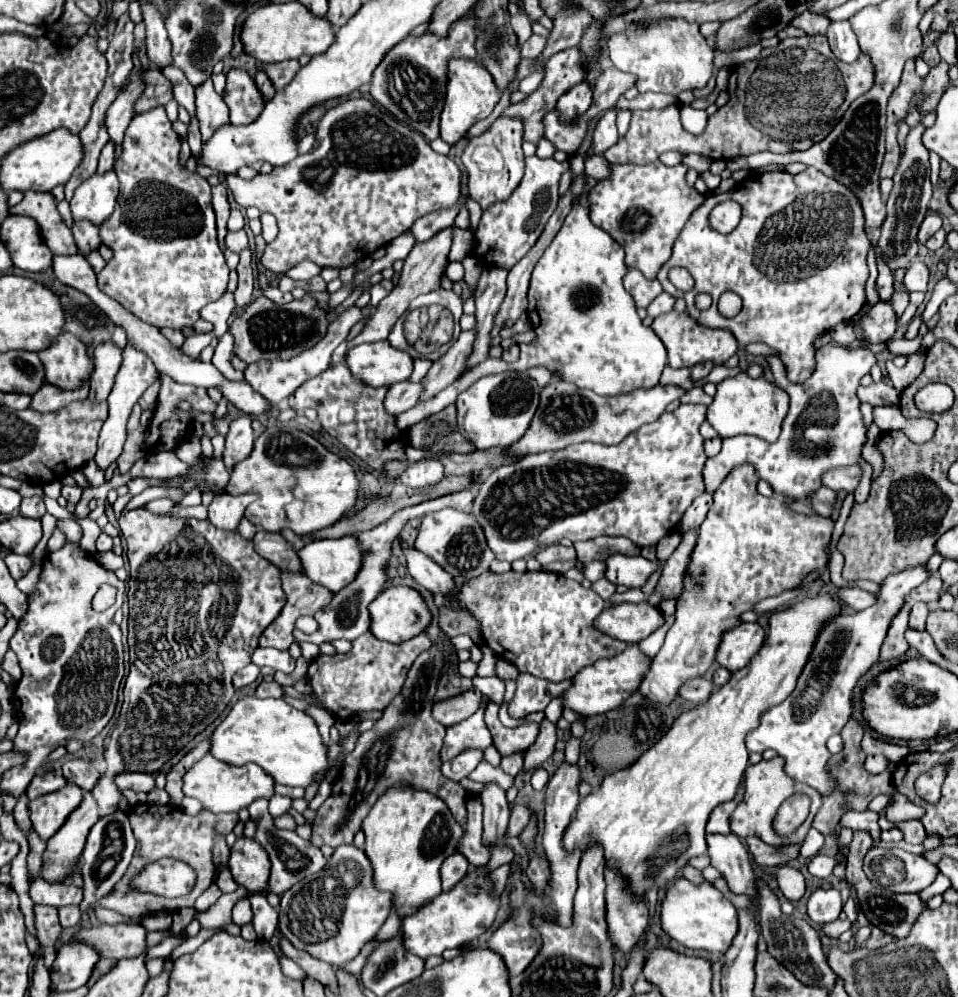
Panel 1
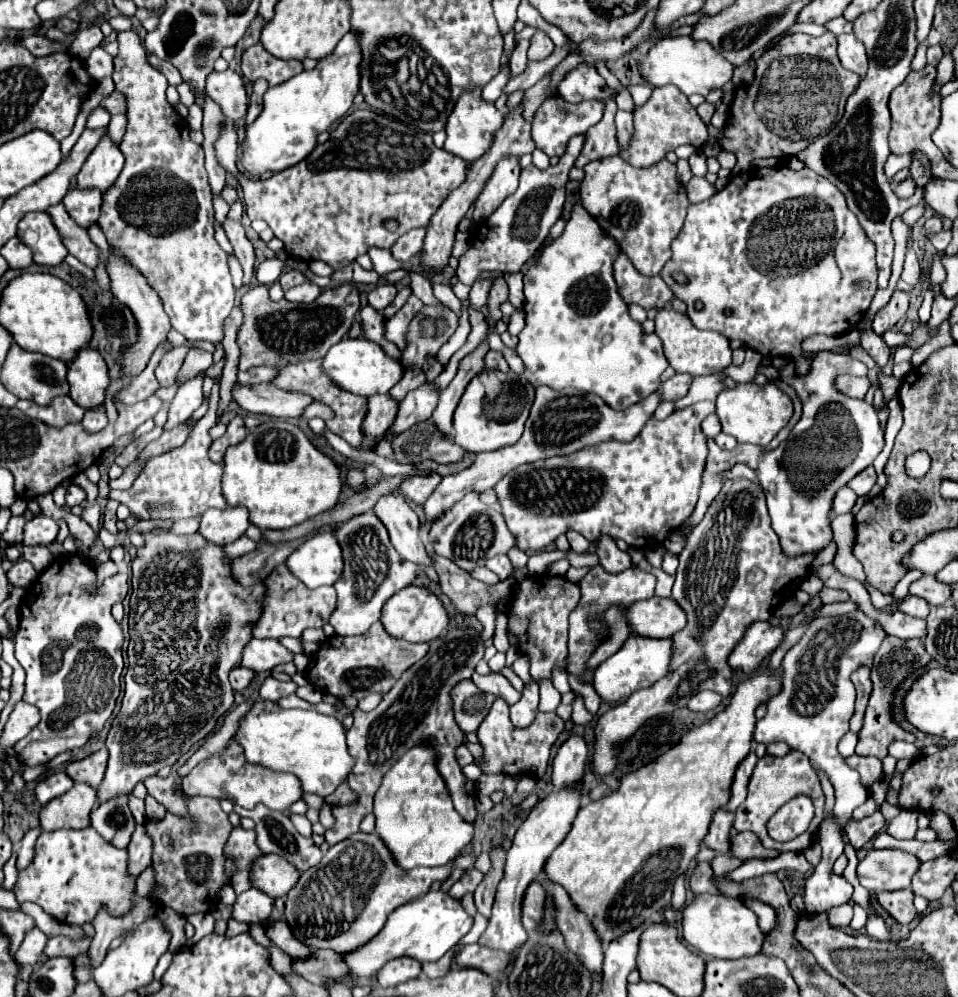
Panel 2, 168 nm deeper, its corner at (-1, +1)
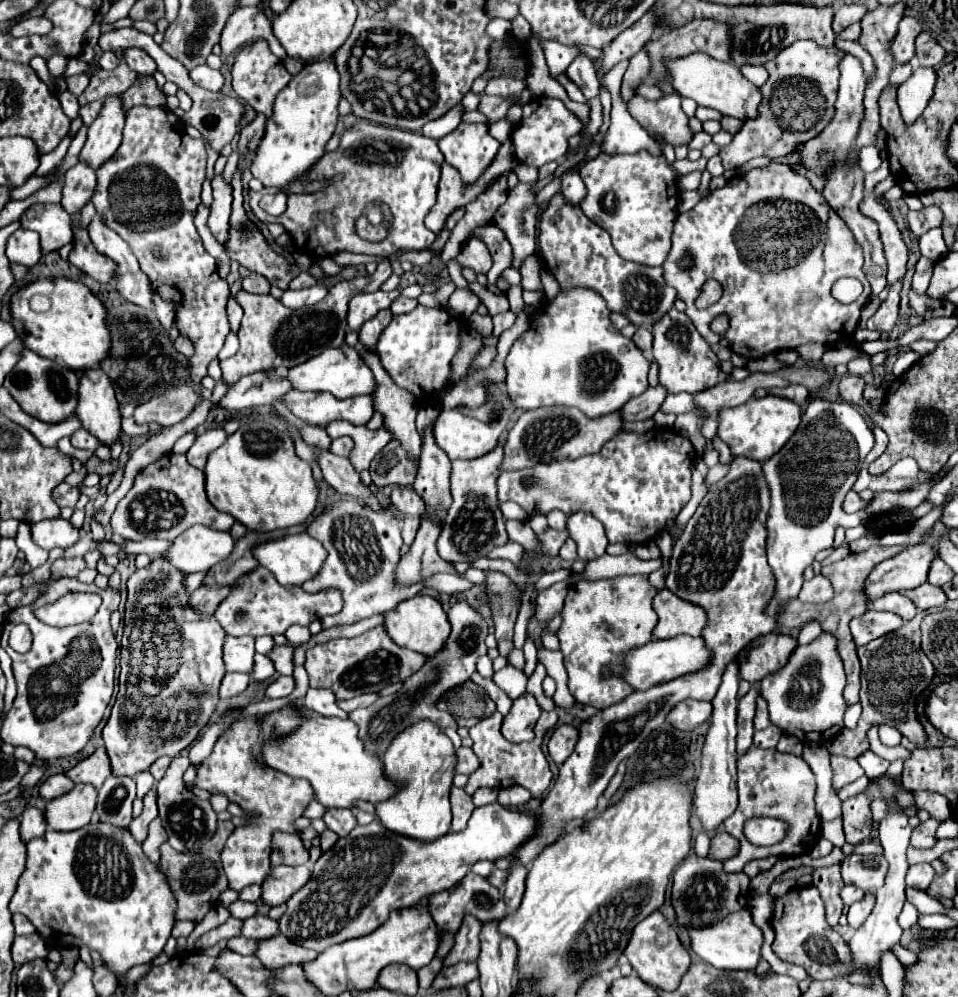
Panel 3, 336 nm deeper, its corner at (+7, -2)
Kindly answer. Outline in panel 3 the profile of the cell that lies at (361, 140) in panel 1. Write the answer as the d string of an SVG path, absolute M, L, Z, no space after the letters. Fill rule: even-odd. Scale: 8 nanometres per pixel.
M359 121L341 135L339 149L335 153L325 153L307 175L309 181L325 181L333 175L343 173L343 181L325 187L323 191L313 195L289 195L287 211L279 217L267 215L259 207L263 195L276 194L279 191L275 187L264 187L257 192L250 190L249 205L261 221L281 223L287 229L287 233L295 239L295 247L311 257L335 255L339 251L391 257L399 251L431 249L435 233L427 231L423 219L435 205L441 163L443 155L437 147L437 139L425 137L419 131L403 131L397 127L383 127ZM377 199L389 205L393 219L387 239L381 243L369 243L359 239L359 235L355 233L355 221L363 213L367 203Z

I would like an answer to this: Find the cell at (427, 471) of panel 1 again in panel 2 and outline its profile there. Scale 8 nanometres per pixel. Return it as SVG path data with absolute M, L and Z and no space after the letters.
M433 472L429 476L415 476L415 478L409 478L409 480L403 482L401 492L407 498L411 498L413 502L423 504L431 496L431 492L437 488L439 480L441 480L441 476L437 472Z

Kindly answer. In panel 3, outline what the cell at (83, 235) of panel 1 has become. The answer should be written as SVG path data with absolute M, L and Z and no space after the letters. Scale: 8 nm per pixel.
M79 161L65 173L61 205L69 215L75 215L91 199L93 189L95 189L95 171L87 163Z

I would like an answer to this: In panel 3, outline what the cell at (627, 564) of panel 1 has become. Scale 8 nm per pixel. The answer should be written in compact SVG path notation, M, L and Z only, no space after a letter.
M577 511L569 515L567 531L579 547L579 559L583 559L585 563L605 555L605 547L609 545L609 541L605 537L603 525L591 513Z

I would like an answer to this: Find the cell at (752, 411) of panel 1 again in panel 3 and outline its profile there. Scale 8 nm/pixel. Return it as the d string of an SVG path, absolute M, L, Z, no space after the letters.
M769 395L765 399L751 399L739 407L725 407L719 411L719 437L729 445L733 455L745 455L757 461L767 461L779 453L801 423L803 409L791 399Z

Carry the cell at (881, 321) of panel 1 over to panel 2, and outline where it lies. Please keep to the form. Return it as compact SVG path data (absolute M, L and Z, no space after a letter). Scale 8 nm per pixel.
M895 290L887 306L883 306L875 316L873 316L873 330L875 334L885 334L895 328L895 324L905 316L909 306L909 296L901 290Z

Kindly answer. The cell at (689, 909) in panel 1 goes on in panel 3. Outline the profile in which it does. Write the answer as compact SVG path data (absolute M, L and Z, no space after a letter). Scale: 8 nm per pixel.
M749 909L731 913L717 925L691 929L693 951L705 963L711 963L713 967L723 969L723 971L755 971L755 967L761 961L761 945L763 945L763 931L753 923Z

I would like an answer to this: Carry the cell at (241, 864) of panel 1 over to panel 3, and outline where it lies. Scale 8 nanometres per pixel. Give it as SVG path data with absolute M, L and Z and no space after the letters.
M301 865L301 867L273 867L271 873L267 875L267 879L263 881L263 895L261 899L275 907L285 903L295 891L299 891L299 887L303 887L303 883L307 883L307 879L311 879L311 871L309 867Z

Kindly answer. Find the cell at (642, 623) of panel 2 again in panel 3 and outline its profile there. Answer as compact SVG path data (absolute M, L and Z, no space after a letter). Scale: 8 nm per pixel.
M663 589L655 595L653 609L659 615L659 623L653 629L653 639L671 639L681 633L699 637L707 625L707 613L703 607L679 599L669 589Z

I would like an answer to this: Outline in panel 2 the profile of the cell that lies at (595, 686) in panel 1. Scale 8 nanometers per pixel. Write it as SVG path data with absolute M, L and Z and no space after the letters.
M635 634L635 640L625 640L619 652L615 652L611 658L607 658L599 668L595 670L595 692L599 698L607 704L621 702L627 696L631 696L639 688L651 686L655 680L663 678L669 670L669 660L671 660L671 640L657 640L657 638L643 638Z

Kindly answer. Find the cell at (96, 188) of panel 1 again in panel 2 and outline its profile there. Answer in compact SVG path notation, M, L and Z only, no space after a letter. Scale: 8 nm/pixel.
M105 136L99 146L89 154L81 172L77 174L77 188L99 188L99 192L107 192L111 184L115 184L119 172L123 168L123 154L117 144Z

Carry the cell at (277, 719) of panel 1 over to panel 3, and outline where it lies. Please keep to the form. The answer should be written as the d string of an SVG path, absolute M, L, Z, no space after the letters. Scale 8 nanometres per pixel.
M321 715L305 719L291 735L279 741L267 741L263 745L263 763L287 773L289 777L307 779L315 789L317 801L325 807L353 809L357 801L375 805L399 791L399 785L391 783L383 775L383 763L379 755L365 751L363 741L357 735L357 727L349 719Z

